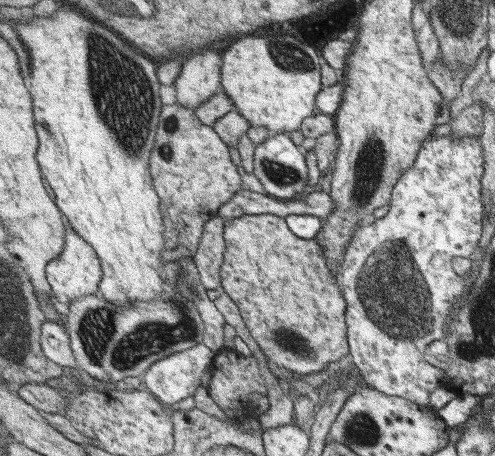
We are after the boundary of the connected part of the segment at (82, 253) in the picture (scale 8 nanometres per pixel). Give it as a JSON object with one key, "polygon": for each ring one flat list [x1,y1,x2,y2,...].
{"polygon":[[68,224,66,239,68,244,66,244,64,254,48,264,48,282,55,298,68,305,76,302,82,296,100,293,99,288,104,276,104,269,93,245,89,244,71,224]]}

